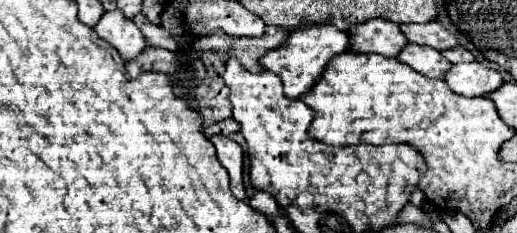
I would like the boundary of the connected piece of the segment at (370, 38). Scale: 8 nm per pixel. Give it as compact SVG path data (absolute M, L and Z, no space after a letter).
M372 19L362 25L352 25L348 35L348 51L352 53L378 53L384 57L396 57L402 51L402 45L408 43L398 25L386 19Z

